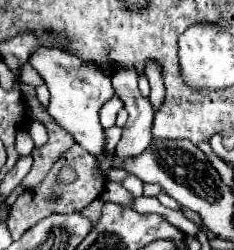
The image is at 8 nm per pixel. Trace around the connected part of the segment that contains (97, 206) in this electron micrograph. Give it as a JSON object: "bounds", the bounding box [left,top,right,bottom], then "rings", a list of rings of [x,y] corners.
{"bounds":[83,197,104,223],"rings":[[[100,197],[95,199],[89,204],[89,207],[85,207],[85,209],[83,209],[83,215],[91,217],[91,221],[93,221],[93,223],[97,223],[97,219],[101,217],[103,203],[104,201]]]}

